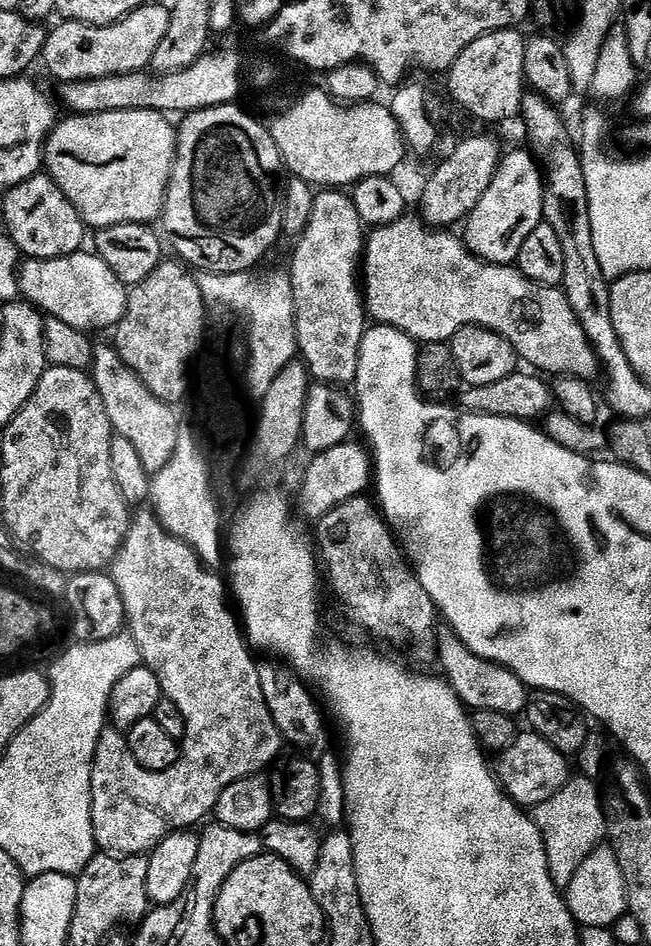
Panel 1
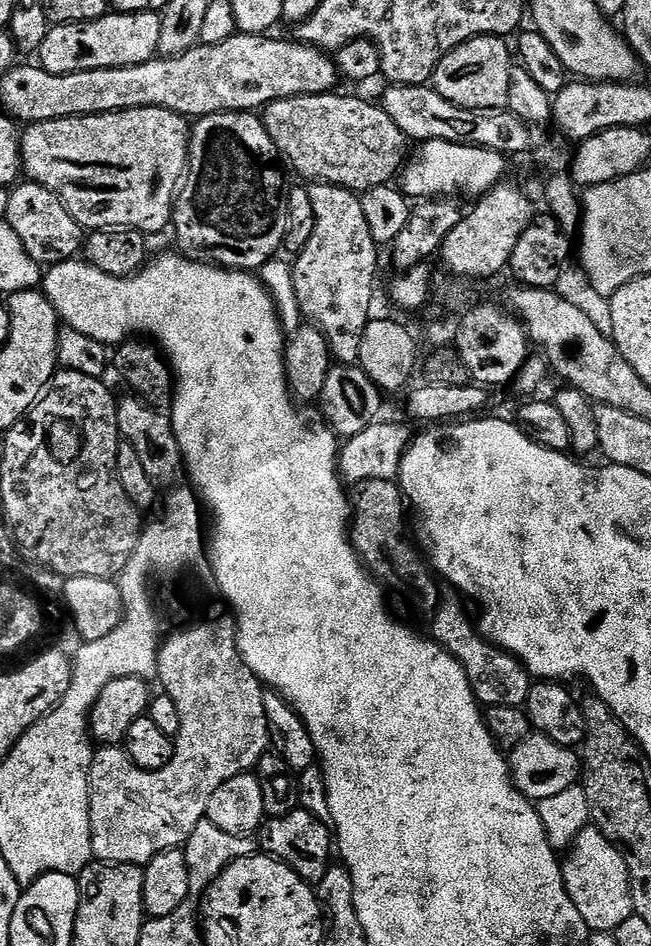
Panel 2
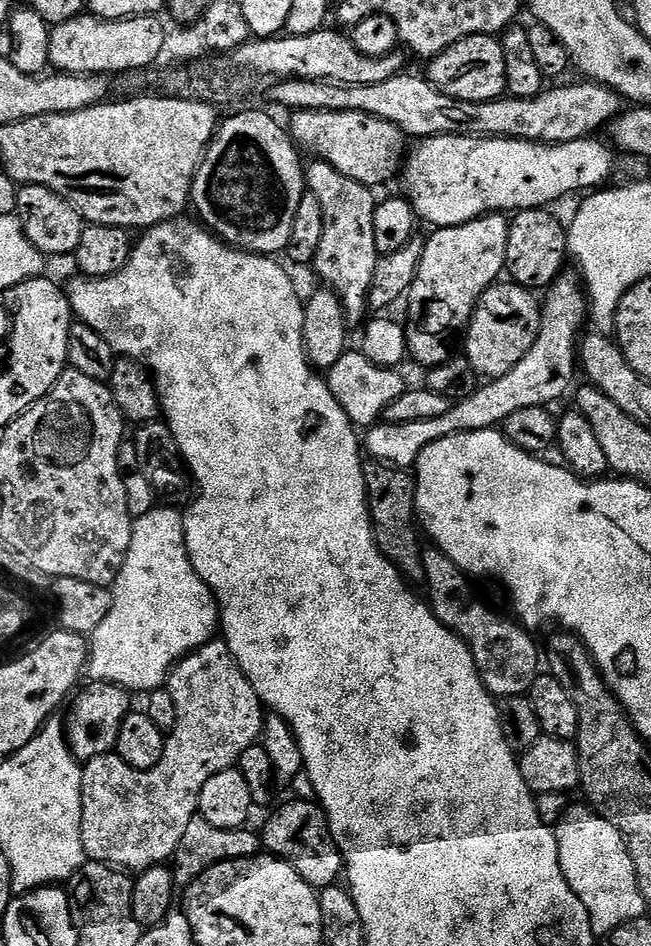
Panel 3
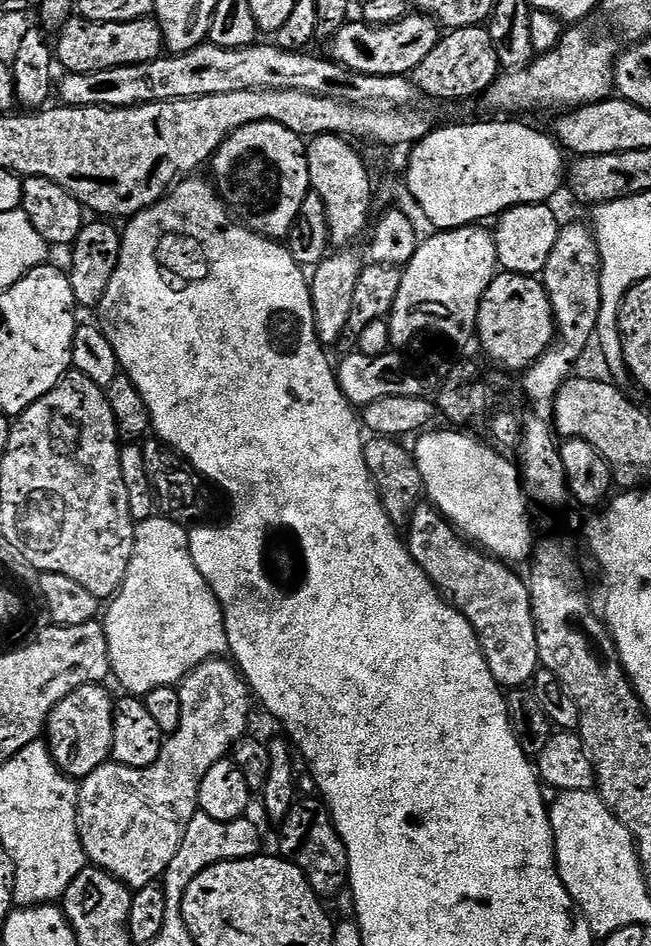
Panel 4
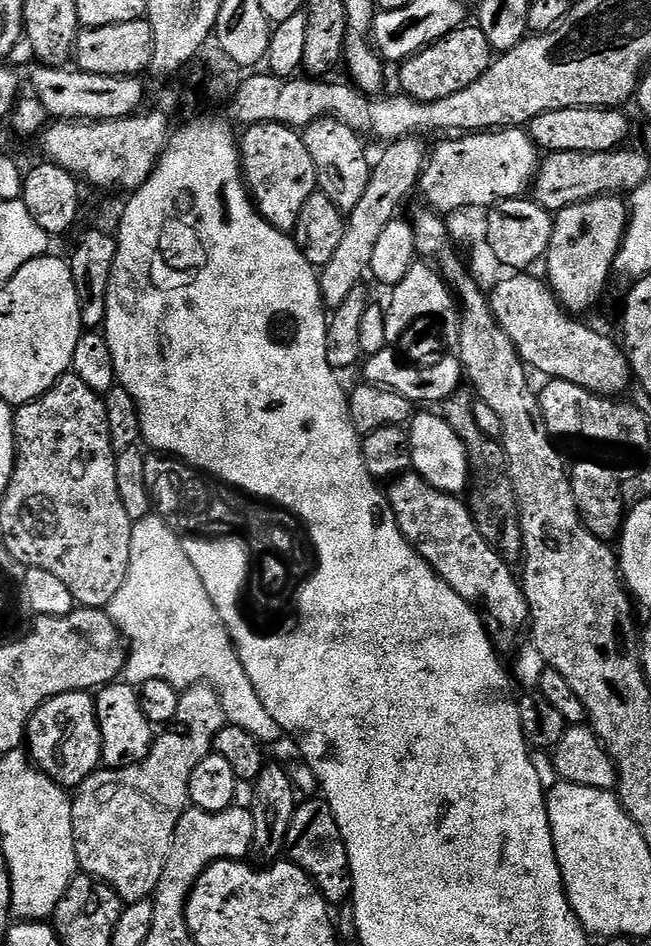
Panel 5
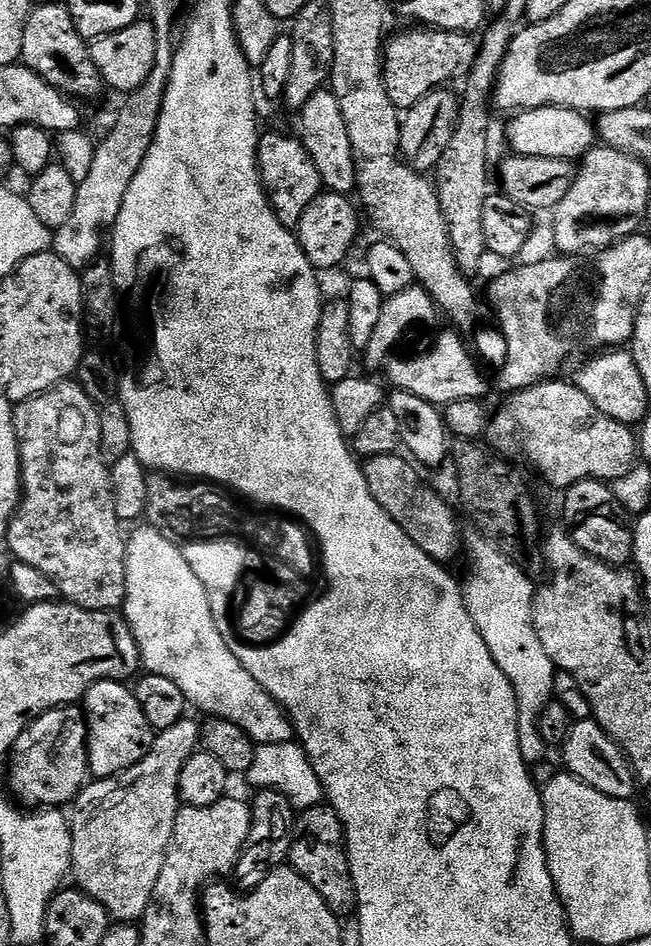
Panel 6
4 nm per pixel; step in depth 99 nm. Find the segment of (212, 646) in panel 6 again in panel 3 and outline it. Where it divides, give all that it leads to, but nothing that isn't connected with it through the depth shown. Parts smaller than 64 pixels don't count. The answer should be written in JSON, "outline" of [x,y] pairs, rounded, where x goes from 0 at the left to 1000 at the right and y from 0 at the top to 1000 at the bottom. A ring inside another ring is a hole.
{"outline":[[[241,535],[232,537],[224,543],[218,543],[204,549],[197,589],[194,590],[194,594],[187,594],[187,603],[181,607],[177,617],[171,618],[169,625],[172,627],[169,649],[163,649],[163,653],[157,656],[157,662],[151,662],[151,666],[144,666],[138,673],[138,688],[135,690],[135,704],[132,707],[132,715],[137,720],[161,719],[171,723],[186,723],[189,727],[195,727],[198,733],[203,734],[210,734],[209,732],[217,732],[217,734],[238,732],[240,728],[250,727],[257,724],[266,706],[284,693],[289,693],[293,689],[300,689],[312,681],[324,679],[338,664],[338,640],[332,636],[332,629],[327,628],[324,622],[316,619],[316,615],[304,608],[292,594],[289,582],[286,581],[283,547],[269,536]]]}

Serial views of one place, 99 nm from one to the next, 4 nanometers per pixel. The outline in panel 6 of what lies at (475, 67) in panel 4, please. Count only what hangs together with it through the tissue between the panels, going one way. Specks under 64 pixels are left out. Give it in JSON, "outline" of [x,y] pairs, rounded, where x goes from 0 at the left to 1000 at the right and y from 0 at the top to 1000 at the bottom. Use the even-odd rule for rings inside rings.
{"outline":[[[633,27],[628,34],[614,34],[604,42],[601,39],[590,49],[590,86],[610,116],[636,113],[670,93],[693,90],[693,85],[711,86],[731,64],[734,47],[725,41],[724,37],[710,34],[677,34],[656,27]]]}

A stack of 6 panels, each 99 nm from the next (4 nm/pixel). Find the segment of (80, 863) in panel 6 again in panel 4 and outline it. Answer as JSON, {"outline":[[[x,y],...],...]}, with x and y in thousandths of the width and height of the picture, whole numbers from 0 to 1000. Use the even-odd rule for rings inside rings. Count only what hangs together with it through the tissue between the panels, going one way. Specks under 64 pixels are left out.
{"outline":[[[344,696],[318,698],[284,715],[273,726],[280,738],[280,763],[273,772],[253,781],[243,805],[223,812],[195,812],[167,805],[151,810],[151,814],[127,821],[120,829],[120,877],[134,912],[169,923],[200,941],[230,937],[250,927],[261,911],[267,911],[267,903],[273,903],[273,894],[286,882],[292,865],[301,863],[307,853],[304,835],[310,831],[310,822],[316,822],[316,814],[323,814],[329,805],[346,802],[356,790],[384,774],[381,756],[387,753],[389,741],[381,721],[361,701]]]}

